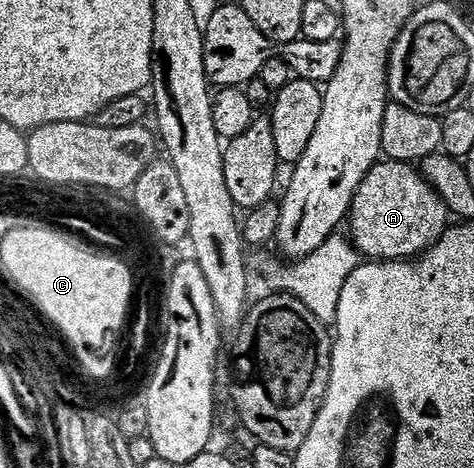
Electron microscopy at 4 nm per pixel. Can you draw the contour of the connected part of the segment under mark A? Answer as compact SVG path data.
M405 162L384 163L371 169L369 177L364 177L359 202L352 205L352 239L358 253L365 255L366 252L369 255L366 257L393 262L398 258L412 257L409 256L412 252L420 253L421 235L429 236L436 228L444 229L447 209L443 198L437 195L437 189L420 171L412 172L409 169L412 167Z

